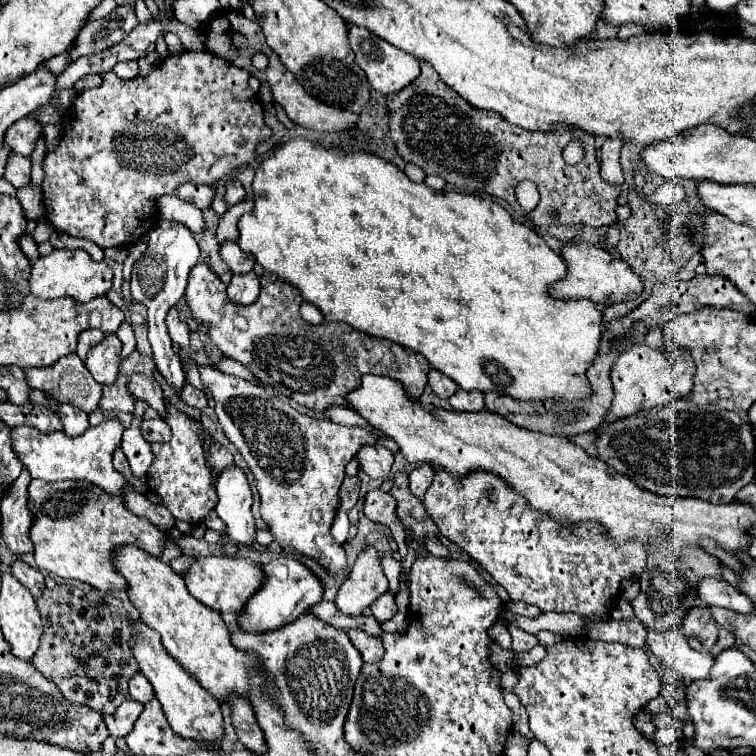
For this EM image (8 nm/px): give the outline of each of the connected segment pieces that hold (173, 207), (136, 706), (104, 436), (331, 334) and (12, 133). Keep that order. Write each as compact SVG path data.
M175 195L159 197L157 209L159 209L159 219L181 221L193 233L201 233L205 227L203 217L201 217L201 209L197 209L192 203L183 201Z
M125 699L115 713L105 715L105 723L107 723L107 729L109 729L111 737L113 739L125 737L133 729L133 725L139 719L141 711L143 711L143 705L139 701Z
M113 417L113 419L103 419L97 427L89 427L83 435L79 437L69 437L63 431L55 431L49 435L43 435L35 427L15 427L13 429L13 449L23 461L23 465L29 469L33 479L43 479L43 481L63 481L63 479L81 479L89 481L103 491L111 495L121 495L125 487L125 479L121 473L115 471L111 459L113 451L121 445L123 437L123 423Z
M197 263L189 273L185 301L193 317L207 325L207 335L223 355L243 363L263 387L277 387L277 393L295 399L307 409L323 411L333 403L345 405L343 395L359 387L363 373L399 379L413 399L417 399L427 385L429 363L421 353L387 339L369 337L347 323L323 323L321 357L321 327L305 325L299 315L301 295L295 287L279 281L271 273L261 275L259 299L251 307L243 307L227 299L225 285L207 263Z
M31 117L17 121L5 133L5 143L13 149L13 153L19 153L25 157L33 153L39 139L43 139L43 125Z

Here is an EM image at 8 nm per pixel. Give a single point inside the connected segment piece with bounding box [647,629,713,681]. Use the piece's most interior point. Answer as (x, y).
(672, 647)

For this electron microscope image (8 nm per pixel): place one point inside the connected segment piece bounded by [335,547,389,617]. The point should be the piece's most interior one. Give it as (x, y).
(365, 583)

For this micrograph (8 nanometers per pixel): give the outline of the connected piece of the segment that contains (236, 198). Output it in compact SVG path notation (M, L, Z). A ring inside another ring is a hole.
M239 179L227 181L225 189L227 189L227 191L225 191L225 201L227 201L227 205L235 205L235 203L239 203L239 201L245 197L245 189L243 189L243 185L241 185Z

